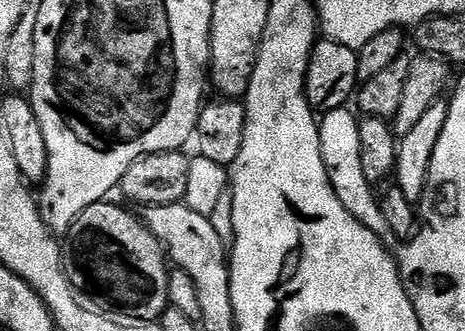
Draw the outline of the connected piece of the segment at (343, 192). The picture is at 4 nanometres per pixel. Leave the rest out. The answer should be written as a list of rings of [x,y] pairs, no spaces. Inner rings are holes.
[[[347,107],[334,109],[333,111],[322,114],[321,120],[318,122],[317,132],[319,134],[319,142],[321,143],[323,172],[329,175],[331,190],[337,195],[339,205],[345,207],[345,211],[349,215],[353,215],[355,221],[361,222],[364,229],[370,231],[374,236],[383,239],[386,238],[385,235],[388,236],[389,233],[387,220],[383,217],[380,198],[377,196],[376,190],[365,179],[365,171],[361,167],[361,143],[359,142],[360,118],[356,116],[354,112],[351,114],[349,110],[350,108]]]

